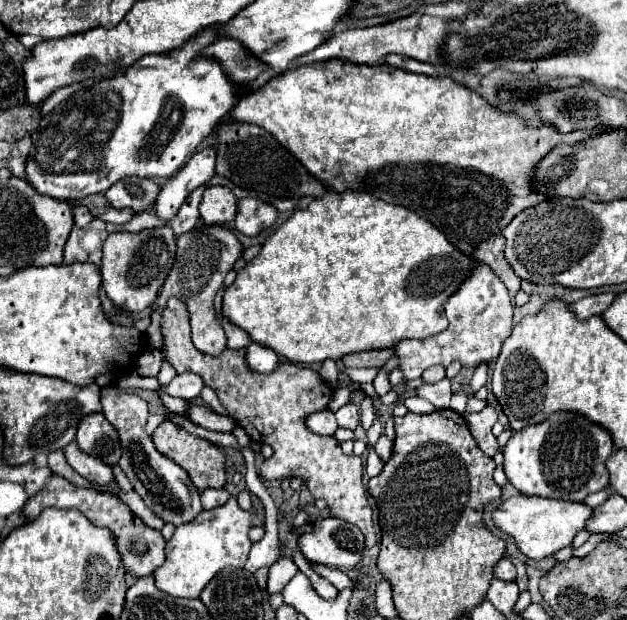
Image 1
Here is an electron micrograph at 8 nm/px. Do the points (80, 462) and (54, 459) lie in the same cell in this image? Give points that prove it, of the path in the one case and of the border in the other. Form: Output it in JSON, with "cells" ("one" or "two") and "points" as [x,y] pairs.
{"cells":"two","points":[[64,449],[65,458],[71,465],[71,468],[91,483]]}

